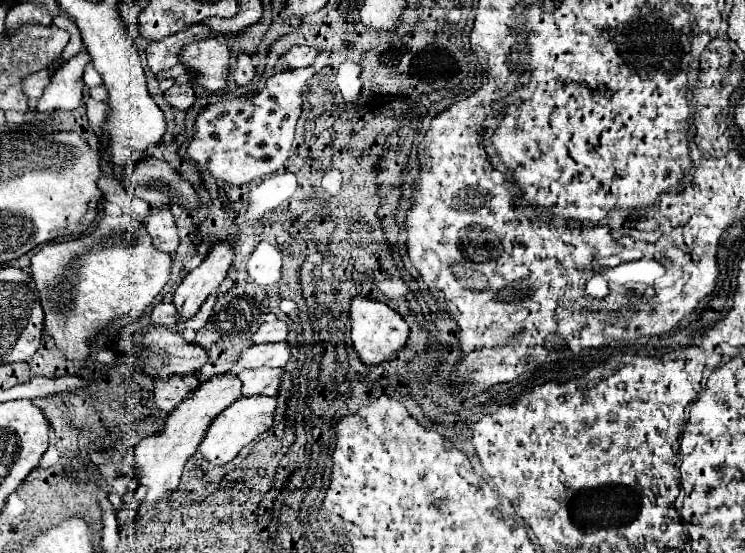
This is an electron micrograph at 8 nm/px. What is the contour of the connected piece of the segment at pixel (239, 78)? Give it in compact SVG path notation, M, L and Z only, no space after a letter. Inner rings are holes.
M241 54L237 56L237 64L235 64L235 70L233 70L233 76L235 76L235 82L239 86L249 86L253 84L253 78L255 78L255 66L253 66L253 60L249 54Z

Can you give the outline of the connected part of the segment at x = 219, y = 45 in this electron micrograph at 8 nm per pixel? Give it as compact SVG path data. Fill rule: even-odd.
M199 40L179 50L179 62L195 76L195 82L205 92L225 92L227 76L231 72L231 50L221 40Z

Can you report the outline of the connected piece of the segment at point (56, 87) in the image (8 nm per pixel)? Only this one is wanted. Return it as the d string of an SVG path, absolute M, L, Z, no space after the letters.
M81 50L77 56L67 60L63 68L53 76L51 84L45 88L37 102L39 112L53 110L75 110L81 106L83 98L83 70L91 62L91 56Z

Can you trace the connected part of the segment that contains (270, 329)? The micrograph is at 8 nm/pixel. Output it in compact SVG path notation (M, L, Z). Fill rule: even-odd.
M273 320L273 322L263 324L263 326L255 332L253 342L255 342L255 344L257 344L257 342L283 342L283 340L287 340L287 332L289 332L289 328L287 328L285 322Z

